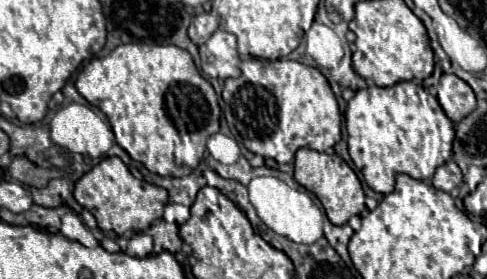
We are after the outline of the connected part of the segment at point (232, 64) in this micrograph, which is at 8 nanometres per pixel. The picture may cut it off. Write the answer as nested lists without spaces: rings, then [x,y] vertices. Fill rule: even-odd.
[[[222,21],[216,33],[204,45],[200,45],[200,59],[204,75],[212,79],[226,81],[230,77],[240,75],[240,55],[236,51],[236,37],[222,29]]]

